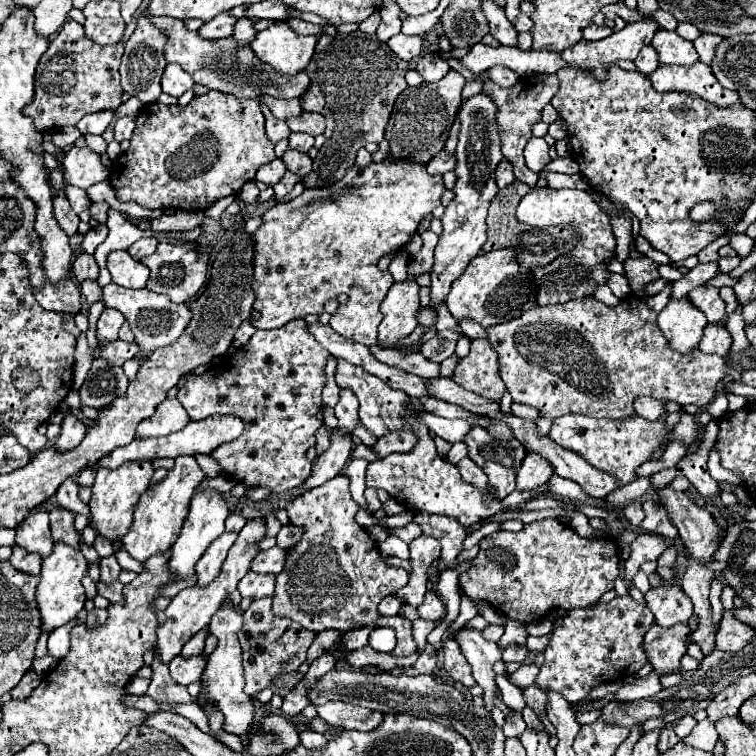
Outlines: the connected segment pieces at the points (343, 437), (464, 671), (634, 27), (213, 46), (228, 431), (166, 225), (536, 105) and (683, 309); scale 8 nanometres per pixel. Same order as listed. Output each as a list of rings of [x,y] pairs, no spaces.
[[[339,428],[333,430],[331,432],[331,446],[315,460],[311,476],[303,482],[303,490],[321,486],[323,482],[327,482],[327,480],[335,478],[337,474],[341,474],[341,470],[349,462],[351,450],[353,450],[351,434],[343,432]]]
[[[453,638],[443,642],[443,656],[445,656],[445,670],[447,670],[449,678],[471,688],[475,684],[475,680],[471,676],[471,666],[469,666],[469,662],[465,662],[465,656],[461,654],[461,650]]]
[[[643,20],[643,22],[633,22],[633,24],[627,24],[623,30],[619,32],[613,32],[611,36],[603,38],[603,40],[597,40],[597,42],[587,42],[587,40],[581,40],[569,48],[565,48],[561,54],[561,58],[569,64],[569,66],[575,66],[575,68],[581,68],[583,74],[591,74],[593,78],[597,80],[605,80],[607,74],[609,74],[609,68],[617,64],[617,60],[635,60],[639,50],[649,44],[653,40],[653,34],[657,32],[659,24],[655,20]]]
[[[145,12],[145,16],[151,18],[151,22],[157,22],[161,30],[167,34],[165,44],[165,60],[177,62],[185,72],[193,76],[195,82],[201,82],[209,90],[221,90],[227,94],[237,94],[239,98],[259,98],[261,94],[271,94],[275,98],[299,98],[307,86],[309,76],[305,72],[297,76],[289,74],[275,74],[275,70],[269,70],[269,66],[261,66],[257,62],[253,50],[249,46],[239,48],[233,38],[221,38],[221,40],[205,40],[197,36],[195,32],[189,32],[183,24],[183,20],[169,18],[169,16],[151,16]]]
[[[207,416],[199,422],[189,422],[183,430],[179,432],[173,432],[169,436],[161,436],[161,438],[149,438],[149,440],[139,440],[135,438],[131,444],[127,446],[121,446],[117,450],[113,450],[111,454],[103,456],[97,464],[93,464],[91,468],[97,472],[99,468],[119,468],[127,462],[153,462],[155,458],[177,458],[177,456],[183,456],[183,454],[211,454],[217,446],[225,444],[225,442],[231,442],[235,440],[237,436],[241,436],[243,432],[243,422],[237,418],[237,416]]]
[[[177,210],[174,215],[163,215],[151,220],[151,229],[154,232],[187,232],[202,224],[204,216],[202,210],[199,213]]]
[[[535,74],[535,76],[521,76],[515,86],[511,88],[501,88],[493,84],[491,80],[485,82],[483,90],[487,94],[493,94],[493,100],[497,102],[497,122],[501,122],[501,150],[503,156],[511,162],[515,178],[534,188],[539,180],[538,173],[527,168],[525,158],[523,158],[523,148],[531,138],[531,126],[541,118],[543,106],[555,96],[559,90],[559,80],[557,74]]]
[[[679,298],[669,300],[669,304],[659,312],[657,324],[667,338],[669,348],[685,356],[697,350],[707,318],[695,306],[689,306],[685,298]]]

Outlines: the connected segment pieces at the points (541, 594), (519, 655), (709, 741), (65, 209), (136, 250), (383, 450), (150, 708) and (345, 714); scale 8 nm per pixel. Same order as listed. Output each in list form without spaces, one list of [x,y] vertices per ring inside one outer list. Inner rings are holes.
[[[547,518],[539,522],[525,524],[521,532],[495,532],[479,542],[479,554],[475,556],[471,570],[461,574],[461,588],[471,596],[489,602],[495,610],[505,614],[509,620],[529,624],[541,620],[553,608],[563,608],[565,612],[575,608],[589,608],[599,602],[599,598],[613,590],[613,582],[619,576],[619,548],[613,538],[581,538],[573,528],[561,524],[557,518]]]
[[[510,644],[502,652],[503,662],[522,663],[529,654],[529,649],[525,645]]]
[[[701,720],[701,722],[697,722],[697,726],[691,730],[691,734],[685,736],[681,742],[711,752],[713,746],[717,744],[717,730],[715,730],[715,726],[713,726],[709,720]]]
[[[59,190],[59,192],[57,192],[53,206],[55,206],[55,218],[57,218],[59,226],[61,226],[69,236],[77,234],[77,226],[79,226],[81,220],[79,220],[79,216],[71,210],[71,204],[69,204],[69,200],[67,200],[67,192],[65,192],[65,190]]]
[[[151,236],[151,238],[141,238],[141,240],[137,240],[135,244],[131,244],[127,252],[131,254],[131,258],[141,260],[141,258],[153,254],[155,248],[157,248],[157,244],[159,244],[159,240],[157,240],[155,236]]]
[[[397,430],[397,432],[393,432],[393,434],[381,436],[381,438],[371,446],[371,450],[377,454],[377,458],[383,458],[383,456],[393,454],[393,452],[409,452],[413,446],[415,446],[413,434],[405,434],[403,430],[401,430],[401,432]]]
[[[147,694],[145,696],[125,696],[125,702],[131,706],[131,708],[139,708],[147,714],[153,714],[153,712],[159,712],[157,710],[157,702],[153,702]]]
[[[327,702],[327,704],[319,704],[317,708],[317,716],[327,720],[329,724],[343,728],[343,730],[359,730],[359,732],[369,732],[375,730],[381,722],[383,722],[383,714],[381,712],[373,712],[361,706],[353,706],[347,702]]]

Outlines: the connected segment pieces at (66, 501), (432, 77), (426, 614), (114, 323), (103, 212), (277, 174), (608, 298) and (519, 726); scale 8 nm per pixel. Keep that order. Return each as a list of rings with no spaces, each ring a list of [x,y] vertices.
[[[65,480],[65,482],[59,486],[59,490],[55,492],[55,500],[57,500],[57,504],[59,504],[61,508],[71,510],[71,512],[75,512],[75,514],[83,514],[83,516],[89,518],[89,506],[79,500],[77,492],[79,492],[79,484],[77,484],[75,480]]]
[[[427,52],[427,54],[423,54],[423,56],[417,60],[415,70],[423,76],[425,82],[437,82],[437,80],[443,78],[451,68],[449,68],[449,64],[447,64],[443,58],[439,58],[435,52]]]
[[[429,590],[425,602],[417,608],[417,612],[419,612],[419,618],[423,618],[423,620],[431,620],[431,622],[437,622],[437,620],[443,618],[443,614],[445,614],[445,606],[443,606],[441,598],[439,598],[433,590]]]
[[[105,308],[97,320],[97,340],[117,340],[119,328],[125,322],[123,314],[113,308]]]
[[[95,202],[95,204],[91,204],[91,208],[89,208],[89,214],[91,214],[91,218],[93,220],[97,220],[97,222],[105,222],[107,220],[107,204],[105,202]]]
[[[275,158],[273,162],[269,162],[269,164],[263,164],[263,166],[257,170],[257,176],[255,176],[255,180],[259,180],[259,182],[265,182],[267,186],[273,186],[275,182],[279,182],[279,178],[285,174],[285,170],[287,170],[285,162],[281,162],[281,158]]]
[[[607,285],[599,286],[595,290],[595,298],[608,306],[617,306],[620,300],[612,293]]]
[[[515,712],[513,718],[507,718],[507,722],[505,722],[505,726],[503,726],[503,734],[505,734],[507,738],[519,738],[525,728],[527,728],[527,726],[525,726],[521,714]]]

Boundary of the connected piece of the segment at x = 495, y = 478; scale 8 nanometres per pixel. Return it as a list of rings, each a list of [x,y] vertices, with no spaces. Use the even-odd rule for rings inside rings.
[[[475,426],[463,440],[469,446],[469,458],[481,464],[497,498],[505,498],[515,490],[515,476],[525,458],[519,440],[495,440],[481,426]]]

